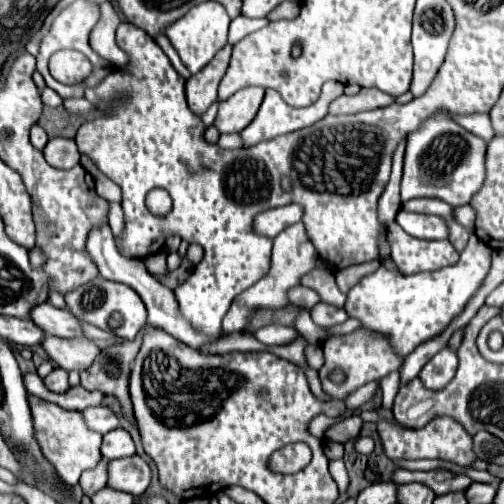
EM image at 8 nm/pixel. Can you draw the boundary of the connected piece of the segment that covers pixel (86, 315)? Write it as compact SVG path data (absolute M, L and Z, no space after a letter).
M100 276L76 290L68 292L66 304L68 304L68 310L82 322L94 324L108 332L114 332L116 336L126 338L126 340L132 340L138 334L138 330L146 324L146 306L140 300L140 296L124 284L116 284L116 282L104 280Z

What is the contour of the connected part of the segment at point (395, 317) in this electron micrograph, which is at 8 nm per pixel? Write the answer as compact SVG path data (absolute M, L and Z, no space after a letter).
M474 234L468 246L462 250L458 264L436 272L418 272L406 276L396 270L388 270L382 264L376 272L364 276L348 292L348 302L344 308L348 316L358 318L364 328L386 336L394 354L406 358L426 340L440 336L450 326L450 322L458 318L470 298L480 290L490 266L492 250Z

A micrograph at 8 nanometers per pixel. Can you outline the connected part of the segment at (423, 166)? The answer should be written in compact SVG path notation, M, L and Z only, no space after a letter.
M436 112L424 120L412 134L408 134L402 178L402 202L428 196L440 198L452 206L464 206L472 202L486 180L486 142L472 132L458 126L444 112Z

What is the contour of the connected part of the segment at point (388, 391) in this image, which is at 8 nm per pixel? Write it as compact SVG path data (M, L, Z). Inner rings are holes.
M390 372L388 376L384 376L380 380L380 388L382 388L382 394L384 394L384 408L392 408L392 400L398 392L398 386L396 386L396 378L398 378L398 372Z

